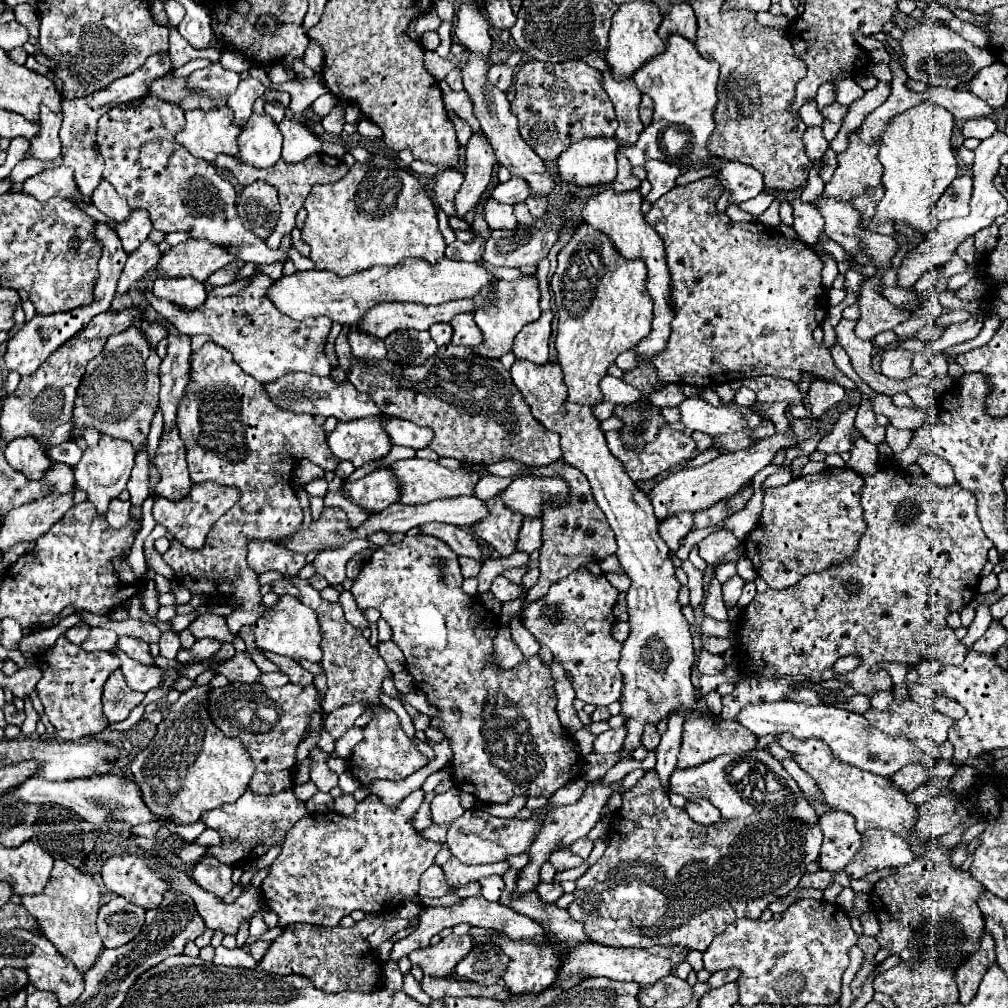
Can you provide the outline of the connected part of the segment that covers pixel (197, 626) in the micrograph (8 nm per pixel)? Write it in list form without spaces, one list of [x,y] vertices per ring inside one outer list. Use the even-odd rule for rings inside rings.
[[[204,614],[200,616],[196,622],[192,622],[190,626],[192,634],[196,638],[216,638],[220,642],[228,642],[228,644],[234,644],[236,636],[238,634],[232,634],[228,630],[228,624],[226,624],[226,618],[224,616],[216,616],[216,614]]]

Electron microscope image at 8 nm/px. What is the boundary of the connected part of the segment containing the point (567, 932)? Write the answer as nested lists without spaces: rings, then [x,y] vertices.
[[[508,868],[508,872],[502,876],[504,878],[504,892],[500,896],[500,904],[508,906],[510,910],[524,914],[528,918],[532,918],[534,922],[542,924],[544,928],[544,942],[536,942],[536,940],[510,940],[508,936],[500,934],[498,938],[492,936],[482,936],[482,942],[494,942],[502,948],[502,952],[506,956],[510,956],[510,962],[507,966],[508,970],[504,972],[504,984],[510,992],[530,992],[530,994],[540,994],[544,988],[548,988],[554,978],[558,976],[560,970],[560,962],[570,954],[572,946],[578,944],[586,944],[592,942],[586,932],[584,932],[584,924],[578,924],[566,908],[558,908],[556,904],[544,904],[540,902],[540,896],[536,896],[536,892],[528,892],[528,896],[512,896],[512,888],[516,888],[516,876],[520,872],[516,868]]]

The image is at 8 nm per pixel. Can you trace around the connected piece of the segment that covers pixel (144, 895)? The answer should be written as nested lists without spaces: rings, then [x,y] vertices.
[[[128,852],[110,856],[102,864],[100,876],[110,894],[140,904],[144,910],[156,908],[168,890],[168,880],[164,880],[146,858]]]

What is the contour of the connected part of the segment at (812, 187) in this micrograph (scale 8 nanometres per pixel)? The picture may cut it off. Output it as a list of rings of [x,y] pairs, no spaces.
[[[814,162],[814,168],[810,172],[810,178],[808,178],[808,184],[802,192],[802,200],[804,202],[812,202],[814,198],[820,196],[820,192],[824,190],[824,182],[820,178],[820,162]]]

